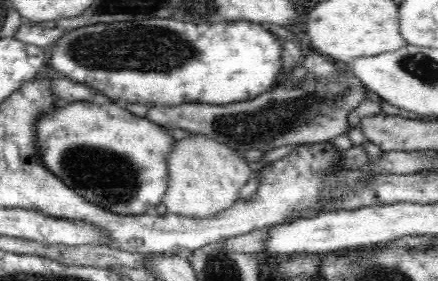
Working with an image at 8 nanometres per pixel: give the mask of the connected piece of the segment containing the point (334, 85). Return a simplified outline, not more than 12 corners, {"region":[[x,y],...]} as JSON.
{"region":[[317,51],[302,86],[249,101],[149,107],[233,151],[348,135],[365,87]]}

